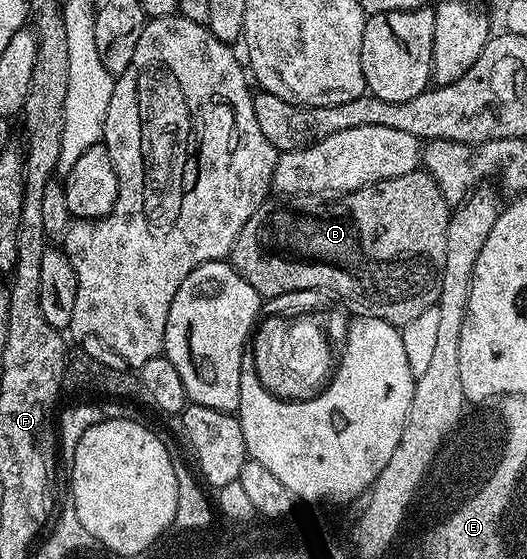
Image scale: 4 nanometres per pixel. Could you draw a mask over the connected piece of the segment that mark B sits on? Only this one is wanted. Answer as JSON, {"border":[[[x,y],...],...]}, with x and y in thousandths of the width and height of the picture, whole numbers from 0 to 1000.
{"border":[[[806,302],[731,320],[706,329],[704,335],[685,335],[681,342],[658,342],[655,349],[639,352],[554,349],[528,361],[535,363],[507,360],[497,365],[493,374],[486,374],[486,381],[478,381],[478,388],[471,388],[463,410],[455,410],[433,458],[436,476],[448,481],[448,488],[455,488],[455,496],[463,496],[463,503],[471,503],[471,510],[478,510],[478,517],[486,517],[486,524],[499,537],[531,531],[531,524],[562,524],[577,517],[600,517],[619,522],[620,530],[634,533],[636,528],[638,533],[649,535],[647,547],[666,565],[719,571],[731,578],[746,578],[757,589],[769,585],[774,574],[789,574],[789,567],[797,567],[797,560],[805,560],[805,553],[829,544],[835,503],[843,496],[843,453],[850,433],[850,403],[858,370],[846,361],[843,345],[835,345],[835,331],[827,331],[824,318]]]}

